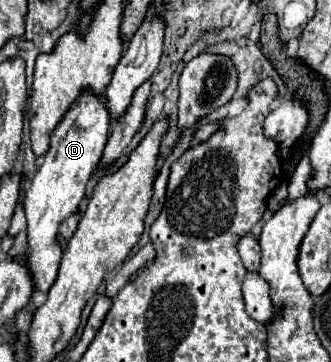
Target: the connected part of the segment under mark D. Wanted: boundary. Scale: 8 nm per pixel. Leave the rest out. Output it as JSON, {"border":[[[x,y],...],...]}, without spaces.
{"border":[[[85,92],[71,106],[71,110],[63,116],[59,126],[51,136],[49,152],[45,154],[45,162],[37,170],[31,186],[25,192],[25,214],[27,214],[27,258],[25,266],[31,272],[33,286],[39,292],[49,292],[57,278],[57,270],[61,264],[63,248],[57,242],[59,224],[79,208],[79,202],[85,196],[85,184],[97,162],[103,154],[105,142],[109,136],[109,114],[105,110],[105,98]]]}

